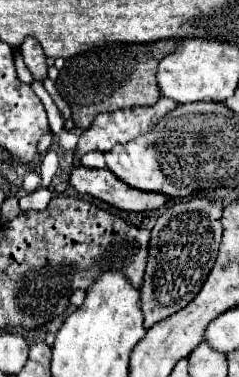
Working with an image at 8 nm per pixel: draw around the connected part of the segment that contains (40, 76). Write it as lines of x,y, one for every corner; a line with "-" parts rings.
27,37
27,39
23,41
23,45
21,45
21,53
23,53
25,65
27,65
27,69
31,71
33,79
37,79
37,81
47,79
47,63
45,63
45,53
43,53
41,45
37,43
37,39

